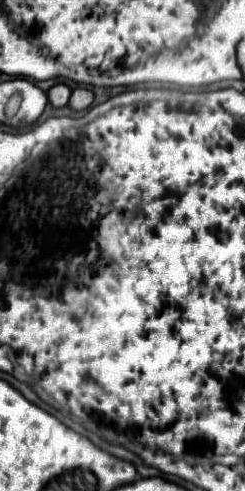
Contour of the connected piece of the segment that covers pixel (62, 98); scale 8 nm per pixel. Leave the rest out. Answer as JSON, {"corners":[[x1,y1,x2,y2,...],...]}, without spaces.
{"corners":[[56,84,54,88,50,88,50,92,48,92,48,100,50,100,50,104,52,106,66,106,68,104,68,100,70,100,70,94,72,94,72,90,66,86,66,84]]}

